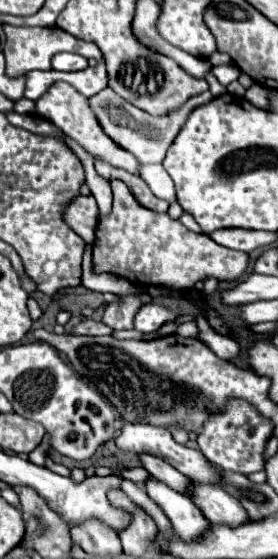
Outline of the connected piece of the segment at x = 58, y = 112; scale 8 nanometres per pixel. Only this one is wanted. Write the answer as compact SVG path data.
M54 82L48 92L36 100L36 114L40 114L42 118L46 118L48 122L52 122L54 126L58 126L62 132L66 132L70 138L74 138L78 144L82 144L92 156L98 156L106 162L110 162L112 166L116 168L124 168L132 174L138 174L140 172L140 164L138 160L126 152L124 148L120 148L118 144L114 144L110 140L110 136L104 134L102 126L98 124L94 112L90 110L90 104L88 104L88 98L84 98L82 94L74 92L74 88L68 84L68 82Z

